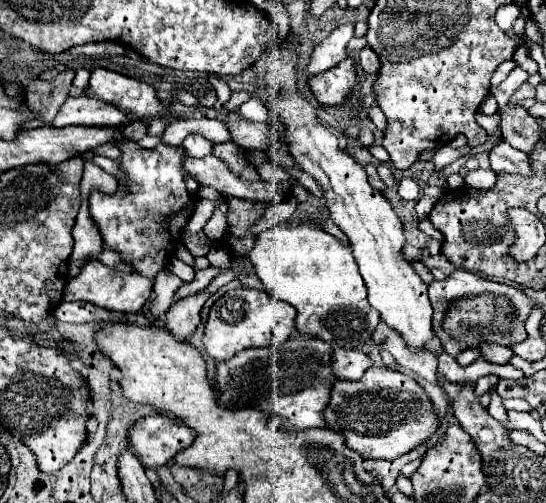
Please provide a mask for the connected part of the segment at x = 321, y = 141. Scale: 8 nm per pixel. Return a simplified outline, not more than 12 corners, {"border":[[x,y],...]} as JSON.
{"border":[[296,38],[252,70],[292,158],[322,184],[380,320],[430,352],[402,222],[296,86]]}

